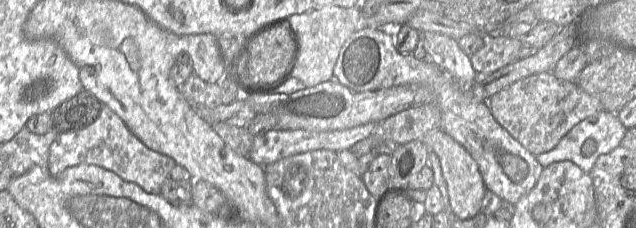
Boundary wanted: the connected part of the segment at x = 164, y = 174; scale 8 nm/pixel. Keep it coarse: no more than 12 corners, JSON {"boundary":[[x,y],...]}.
{"boundary":[[105,104],[94,123],[58,134],[48,171],[81,164],[153,194],[176,166]]}

